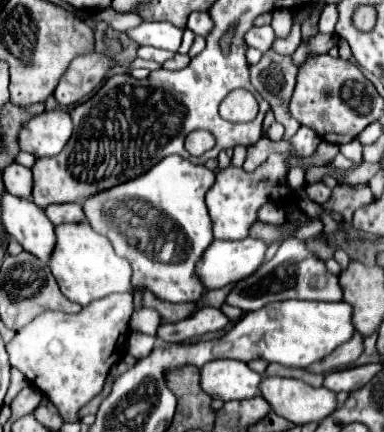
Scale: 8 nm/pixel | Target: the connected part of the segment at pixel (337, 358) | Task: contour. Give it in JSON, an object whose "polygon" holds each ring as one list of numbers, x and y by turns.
{"polygon":[[355,332,355,336,345,344,339,346,333,354,325,356,321,362,313,362,313,366,305,368,311,374,321,374,321,372,331,372,333,368,341,366,341,364,349,364,355,362,359,358,359,354,363,352,363,336,359,332]]}

